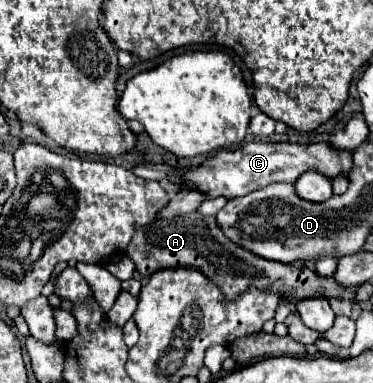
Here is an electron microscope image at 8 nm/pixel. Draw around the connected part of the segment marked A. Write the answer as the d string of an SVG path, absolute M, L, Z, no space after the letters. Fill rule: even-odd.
M198 211L174 219L156 219L150 225L138 229L128 247L128 257L134 261L142 277L146 277L146 273L152 275L158 269L174 269L174 267L200 269L222 291L222 297L228 301L238 299L248 287L254 287L278 293L280 299L288 301L290 305L292 301L296 303L302 301L304 297L326 297L326 299L338 297L356 303L356 287L338 285L334 277L322 277L306 265L284 265L256 257L254 253L226 239L220 227L216 225L214 217L206 217Z

